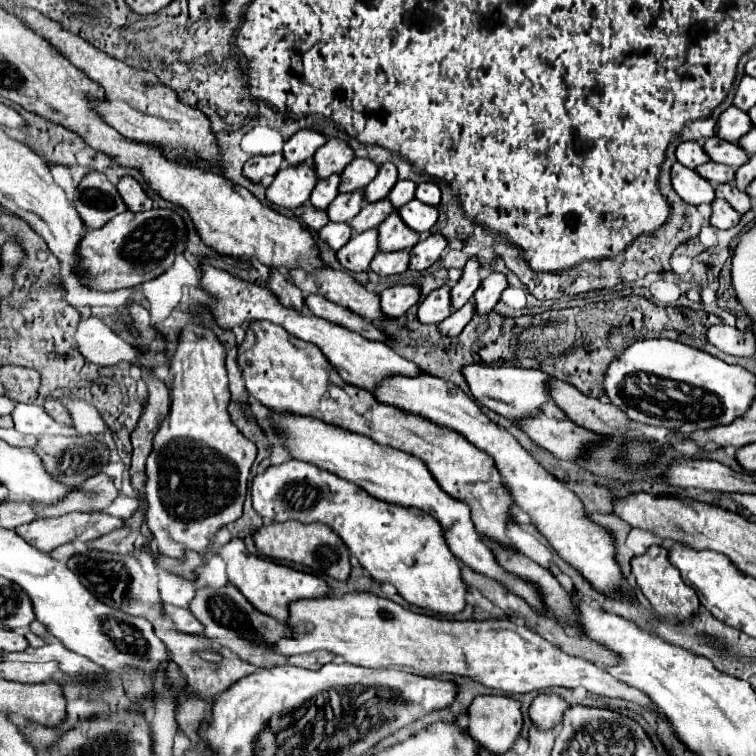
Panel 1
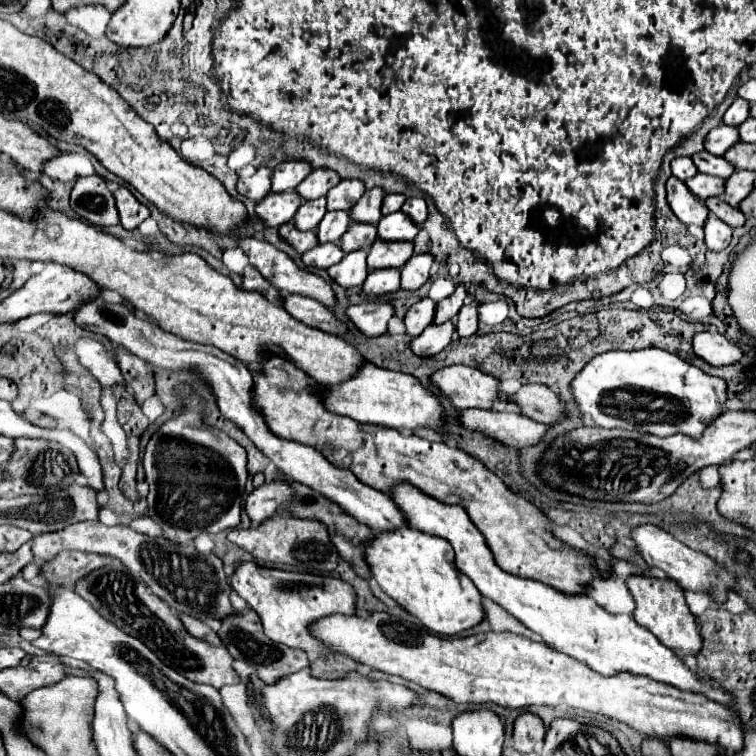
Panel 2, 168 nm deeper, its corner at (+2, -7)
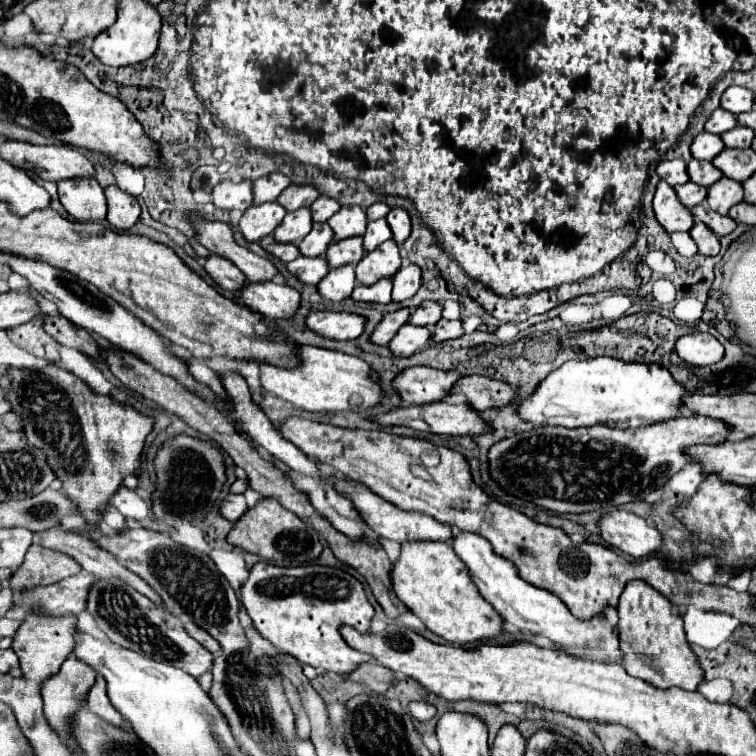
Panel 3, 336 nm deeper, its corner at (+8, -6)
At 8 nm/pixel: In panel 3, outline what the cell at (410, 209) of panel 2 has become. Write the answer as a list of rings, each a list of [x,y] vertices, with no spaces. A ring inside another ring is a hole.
[[[392,208],[386,216],[386,222],[390,224],[390,230],[392,230],[392,238],[402,244],[408,236],[410,236],[410,214],[402,208]]]

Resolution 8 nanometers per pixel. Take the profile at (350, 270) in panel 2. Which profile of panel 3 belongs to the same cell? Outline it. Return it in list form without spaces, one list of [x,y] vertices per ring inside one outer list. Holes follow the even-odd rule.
[[[344,264],[338,268],[330,268],[326,278],[318,284],[318,292],[332,302],[340,302],[352,294],[356,286],[356,274],[352,264]]]

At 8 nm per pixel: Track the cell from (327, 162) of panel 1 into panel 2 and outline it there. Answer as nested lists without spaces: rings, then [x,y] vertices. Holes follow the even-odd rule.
[[[316,169],[296,187],[296,191],[304,201],[312,201],[324,197],[336,183],[340,183],[340,175],[336,175],[336,171]]]

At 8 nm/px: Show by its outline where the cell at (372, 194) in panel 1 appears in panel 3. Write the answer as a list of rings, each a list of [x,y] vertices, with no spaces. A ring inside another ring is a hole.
[[[342,206],[328,224],[334,230],[334,240],[344,240],[350,236],[362,236],[368,226],[368,218],[362,206]]]

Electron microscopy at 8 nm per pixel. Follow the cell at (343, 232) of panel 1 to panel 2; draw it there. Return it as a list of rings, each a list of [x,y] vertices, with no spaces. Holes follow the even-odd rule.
[[[322,243],[322,245],[316,245],[314,249],[310,249],[308,253],[304,253],[302,263],[306,267],[314,267],[314,269],[328,269],[328,267],[336,265],[342,257],[344,257],[344,253],[340,247],[336,247],[334,243]]]

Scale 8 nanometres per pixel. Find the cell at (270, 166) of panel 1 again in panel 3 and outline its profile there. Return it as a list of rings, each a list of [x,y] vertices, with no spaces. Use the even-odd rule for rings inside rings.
[[[222,180],[212,190],[212,202],[224,210],[246,210],[254,202],[252,180]]]

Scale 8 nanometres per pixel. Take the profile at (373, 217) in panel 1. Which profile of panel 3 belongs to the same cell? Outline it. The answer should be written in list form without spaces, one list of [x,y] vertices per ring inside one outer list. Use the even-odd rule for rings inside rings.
[[[350,236],[338,242],[332,242],[326,252],[326,260],[332,268],[344,266],[344,264],[358,264],[364,256],[362,248],[362,236]]]

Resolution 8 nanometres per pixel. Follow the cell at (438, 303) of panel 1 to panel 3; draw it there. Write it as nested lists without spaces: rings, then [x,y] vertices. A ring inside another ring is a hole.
[[[400,308],[392,314],[386,314],[370,340],[378,346],[386,346],[398,334],[398,330],[408,322],[408,318],[410,318],[410,308]]]

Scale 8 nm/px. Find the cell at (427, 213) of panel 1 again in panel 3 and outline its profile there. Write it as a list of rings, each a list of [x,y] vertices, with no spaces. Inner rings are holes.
[[[384,218],[374,220],[368,224],[368,230],[364,234],[364,250],[370,252],[370,250],[374,250],[374,246],[378,246],[390,238],[392,238],[392,230],[390,230],[388,222]]]

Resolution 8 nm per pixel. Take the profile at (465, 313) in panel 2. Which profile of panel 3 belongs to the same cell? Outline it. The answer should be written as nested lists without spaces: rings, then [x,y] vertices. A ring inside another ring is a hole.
[[[442,318],[442,320],[434,326],[432,340],[434,340],[434,342],[444,342],[444,340],[460,338],[462,334],[464,334],[462,320],[446,320],[446,318]]]

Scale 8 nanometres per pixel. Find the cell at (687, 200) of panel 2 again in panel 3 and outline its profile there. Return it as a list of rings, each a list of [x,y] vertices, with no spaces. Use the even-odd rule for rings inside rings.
[[[660,180],[658,188],[656,188],[654,214],[656,214],[656,220],[668,232],[676,232],[676,230],[686,230],[688,232],[694,226],[694,216],[680,202],[680,198],[674,192],[674,188],[670,184],[666,184],[664,180]]]

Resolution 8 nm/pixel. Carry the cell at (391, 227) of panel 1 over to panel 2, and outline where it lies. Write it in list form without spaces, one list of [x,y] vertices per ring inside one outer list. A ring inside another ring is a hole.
[[[376,239],[368,253],[368,271],[396,267],[400,269],[414,255],[410,241],[382,241]]]

